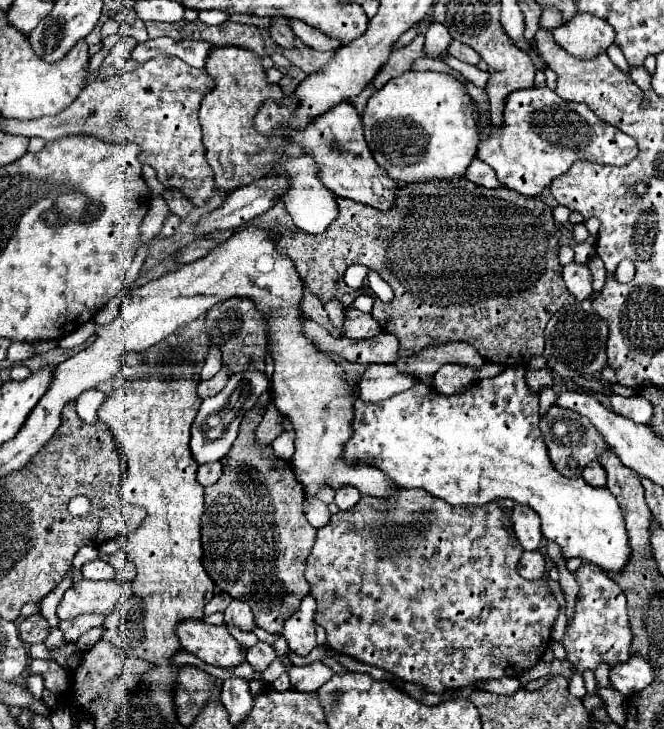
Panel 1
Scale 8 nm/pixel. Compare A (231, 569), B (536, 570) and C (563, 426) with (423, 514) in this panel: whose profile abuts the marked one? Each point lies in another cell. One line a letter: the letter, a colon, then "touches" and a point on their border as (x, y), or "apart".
A: touches (306, 562)
B: touches (522, 576)
C: apart

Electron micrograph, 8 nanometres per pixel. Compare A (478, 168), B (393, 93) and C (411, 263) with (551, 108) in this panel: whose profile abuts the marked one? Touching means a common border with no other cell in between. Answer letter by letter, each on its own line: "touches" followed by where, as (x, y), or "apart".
A: touches (491, 168)
B: touches (478, 144)
C: touches (519, 192)

